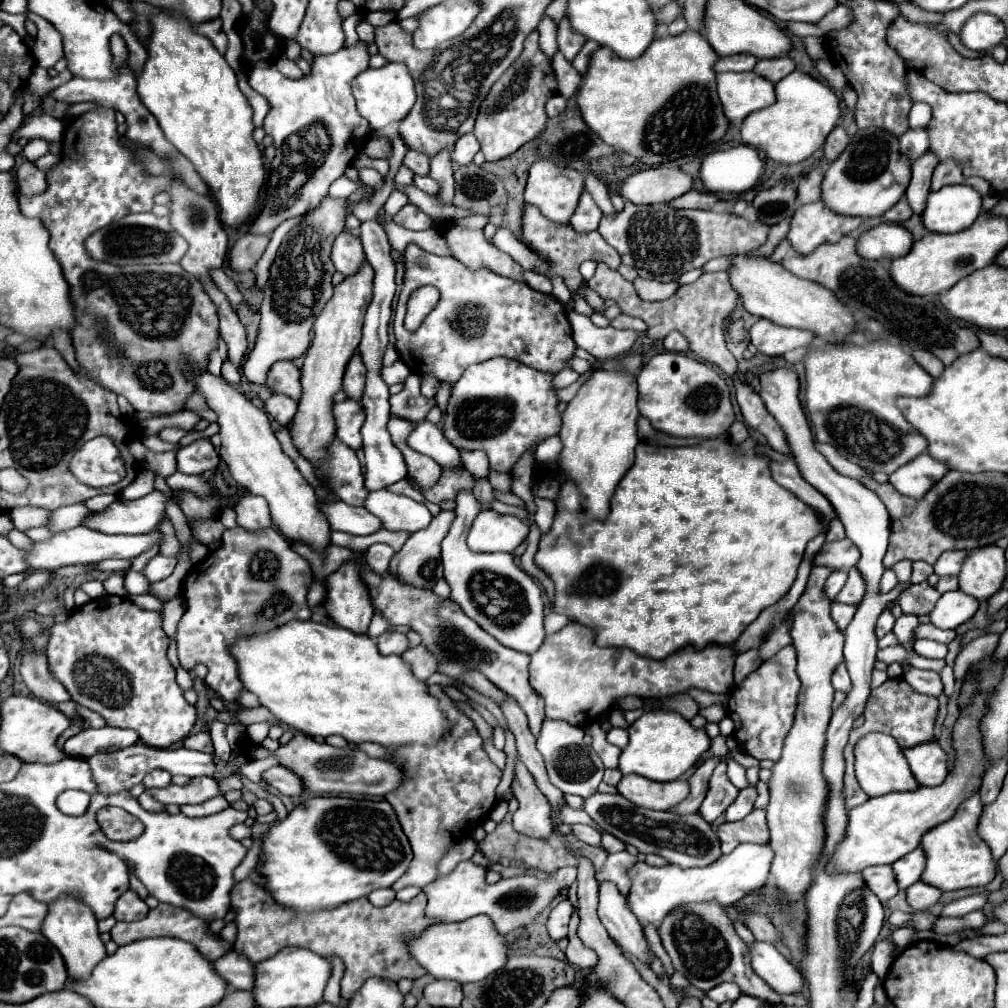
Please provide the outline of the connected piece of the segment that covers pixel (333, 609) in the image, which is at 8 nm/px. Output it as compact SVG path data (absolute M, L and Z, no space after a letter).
M346 563L326 581L326 615L344 629L364 635L368 633L370 619L374 615L370 595L360 579L360 565Z

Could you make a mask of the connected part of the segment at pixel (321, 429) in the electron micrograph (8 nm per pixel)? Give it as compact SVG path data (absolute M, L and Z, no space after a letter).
M368 261L360 265L356 275L344 277L342 283L334 287L332 299L326 303L324 311L318 315L312 331L312 345L306 351L306 361L302 367L302 397L298 401L298 413L294 417L294 427L290 431L294 439L294 447L312 463L316 465L324 459L324 451L336 439L336 425L332 417L332 397L342 389L344 369L360 345L362 339L362 325L366 309L372 301L372 279L374 271Z

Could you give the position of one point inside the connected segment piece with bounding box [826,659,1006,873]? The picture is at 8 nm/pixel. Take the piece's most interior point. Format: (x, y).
(883, 829)

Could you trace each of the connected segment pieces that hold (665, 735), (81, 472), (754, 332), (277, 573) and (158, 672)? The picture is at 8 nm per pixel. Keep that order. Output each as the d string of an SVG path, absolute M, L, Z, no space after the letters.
M646 711L630 727L630 743L622 749L620 755L620 773L622 775L642 775L652 781L668 782L678 779L690 767L696 765L702 753L710 747L710 737L704 729L694 729L686 719L670 711Z
M98 436L84 443L70 461L70 471L90 487L108 487L126 477L126 469L114 442Z
M758 319L750 329L750 343L764 355L784 355L796 347L808 347L814 341L812 331L776 325L768 319Z
M242 527L226 529L222 535L222 545L208 553L208 557L196 563L184 581L184 601L186 613L180 619L176 645L178 659L184 669L194 669L196 663L204 663L208 667L208 687L216 691L224 701L236 701L242 691L242 683L238 679L238 665L230 655L232 643L250 633L264 633L272 627L280 627L292 619L306 621L310 619L310 607L306 601L306 593L312 585L312 569L310 563L290 549L290 543L282 537L280 531L244 531Z
M106 595L74 609L66 623L56 623L52 627L48 661L50 671L68 689L70 697L102 715L106 725L132 729L150 747L170 747L192 731L196 723L196 707L184 699L184 691L176 683L176 669L166 657L168 645L170 639L162 631L162 615L158 611L146 611L136 607L130 599Z

